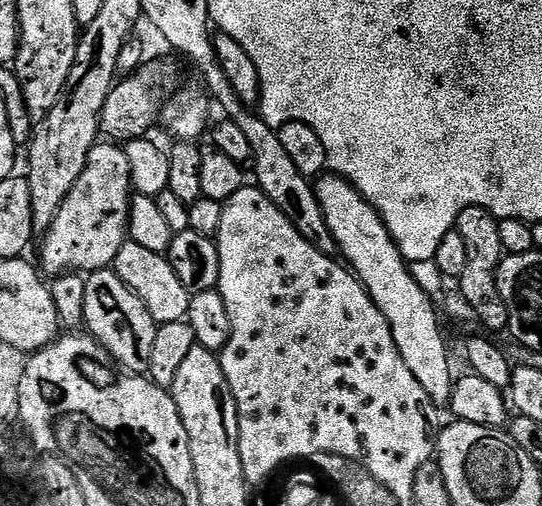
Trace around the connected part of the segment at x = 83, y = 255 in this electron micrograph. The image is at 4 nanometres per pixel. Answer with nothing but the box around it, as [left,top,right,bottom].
[40,141,131,277]

